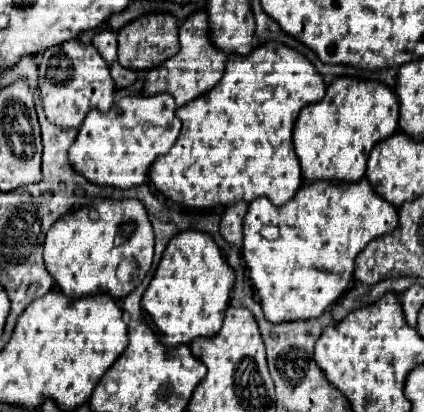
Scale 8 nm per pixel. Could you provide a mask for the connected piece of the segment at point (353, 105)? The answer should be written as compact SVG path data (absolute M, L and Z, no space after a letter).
M339 76L327 86L325 98L301 110L295 128L293 144L301 162L305 182L339 180L359 182L365 176L371 148L397 132L399 104L395 92L375 80L357 80Z

